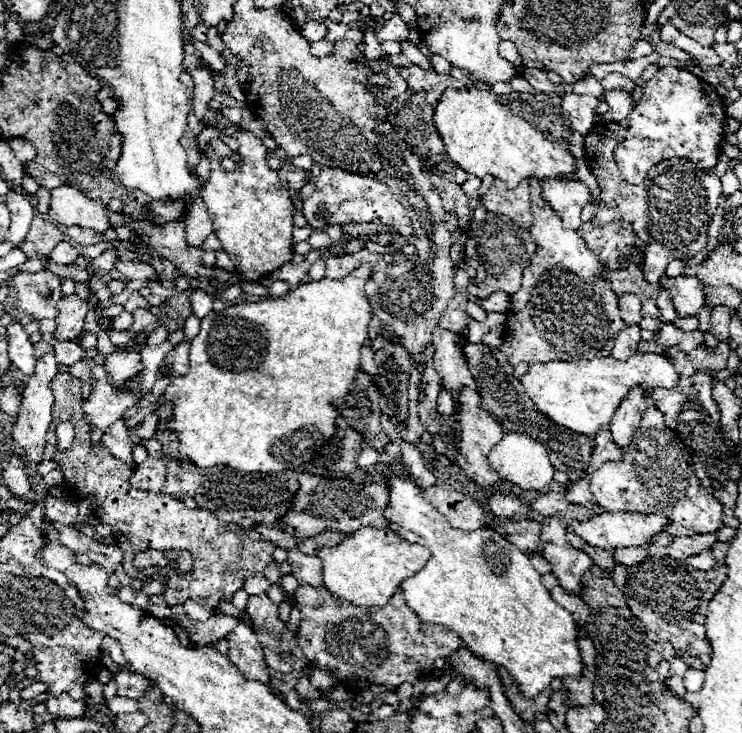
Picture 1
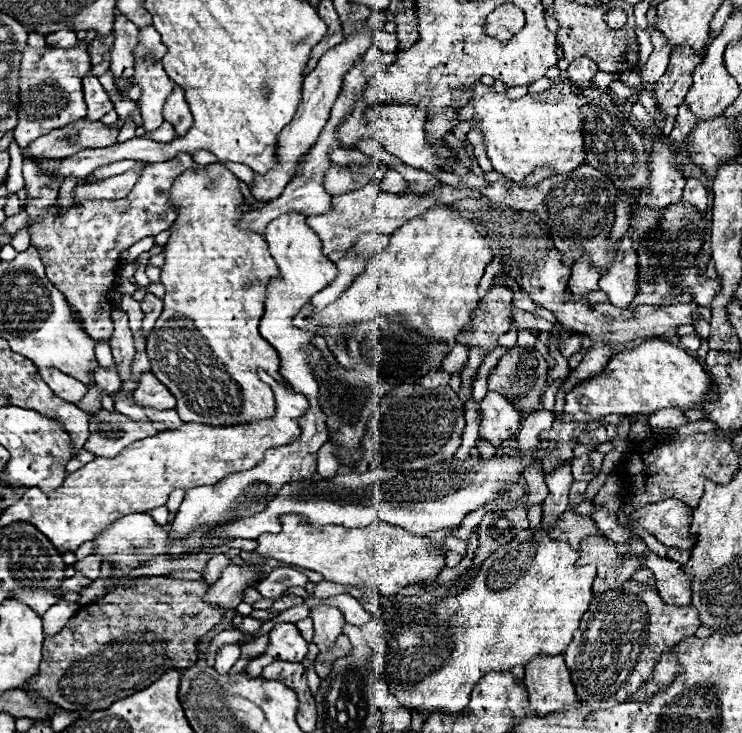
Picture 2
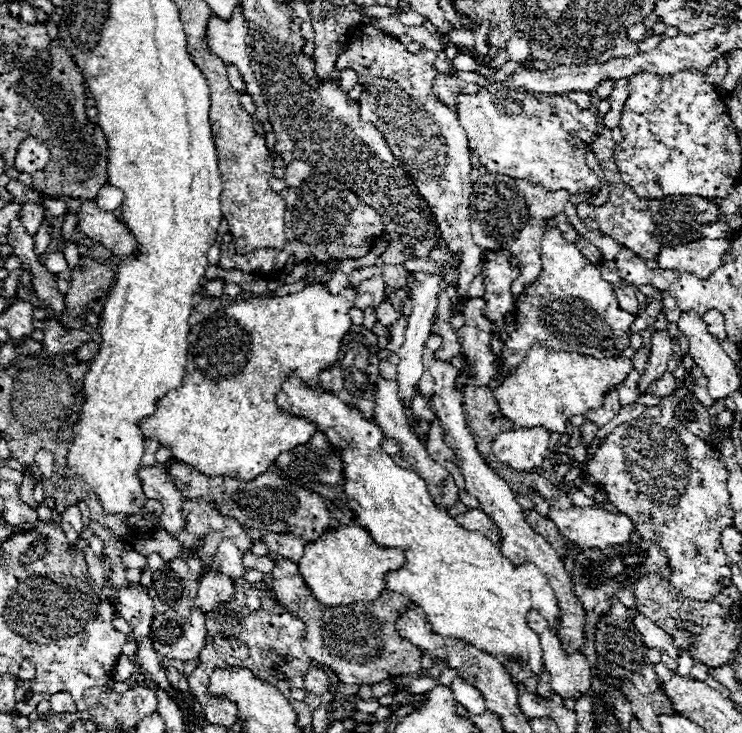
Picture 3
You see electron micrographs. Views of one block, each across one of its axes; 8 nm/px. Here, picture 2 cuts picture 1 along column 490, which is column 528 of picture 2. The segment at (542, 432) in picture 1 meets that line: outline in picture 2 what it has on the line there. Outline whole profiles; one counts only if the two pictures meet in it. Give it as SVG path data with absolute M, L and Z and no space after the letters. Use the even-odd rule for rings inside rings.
M514 346L508 350L508 354L500 358L496 368L492 370L488 378L488 390L502 392L502 396L506 396L506 400L510 400L514 408L518 408L520 412L532 412L532 410L536 412L540 408L542 390L546 388L546 372L548 372L548 366L540 352L536 352L534 348Z

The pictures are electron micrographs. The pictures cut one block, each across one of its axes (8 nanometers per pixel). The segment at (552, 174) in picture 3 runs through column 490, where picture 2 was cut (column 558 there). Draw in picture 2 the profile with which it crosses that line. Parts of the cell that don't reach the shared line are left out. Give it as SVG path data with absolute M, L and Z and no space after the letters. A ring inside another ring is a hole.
M474 84L472 86L474 112L482 122L478 130L486 140L486 154L502 176L520 182L536 168L550 168L556 174L566 174L580 168L586 162L584 136L582 136L582 106L588 104L586 96L574 94L568 84L554 84L552 88L526 94L518 100L510 100L504 94L492 90L492 86Z

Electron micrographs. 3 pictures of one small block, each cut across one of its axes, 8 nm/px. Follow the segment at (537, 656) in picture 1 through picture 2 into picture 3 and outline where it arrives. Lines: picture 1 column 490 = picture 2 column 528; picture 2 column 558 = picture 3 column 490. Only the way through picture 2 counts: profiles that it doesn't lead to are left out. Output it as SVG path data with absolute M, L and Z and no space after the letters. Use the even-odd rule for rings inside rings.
M294 372L282 384L282 390L276 396L276 406L282 412L306 418L318 426L320 432L326 434L328 442L340 452L342 468L344 468L344 496L350 510L360 520L360 526L372 536L378 546L384 548L402 548L406 556L406 564L394 572L386 574L386 588L408 596L414 604L418 604L432 626L432 630L444 638L462 638L476 648L492 654L492 656L506 656L518 658L530 664L532 672L538 674L542 670L542 650L538 646L538 636L526 622L528 610L536 608L542 616L548 616L550 624L556 624L558 618L558 602L554 598L552 588L548 586L544 574L532 566L522 564L514 568L508 558L502 556L500 548L494 546L488 538L480 532L470 532L458 526L458 522L448 516L444 510L436 508L426 482L414 472L400 468L390 454L386 454L380 446L384 440L384 432L374 420L368 420L360 414L356 406L342 402L334 392L326 392L320 386L308 386L304 380L296 378Z

